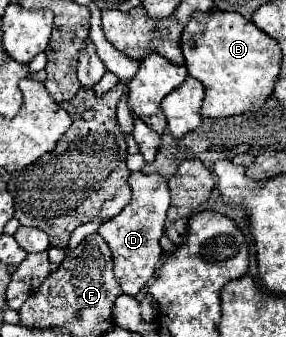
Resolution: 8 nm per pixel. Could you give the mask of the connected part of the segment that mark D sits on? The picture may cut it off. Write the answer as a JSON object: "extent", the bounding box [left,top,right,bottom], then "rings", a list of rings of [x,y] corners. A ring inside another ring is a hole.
{"extent":[98,173,170,297],"rings":[[[132,173],[130,187],[132,187],[132,201],[116,217],[106,221],[98,233],[104,237],[104,241],[112,249],[114,277],[120,283],[122,293],[134,297],[150,281],[150,277],[154,275],[162,259],[162,247],[158,241],[164,233],[166,211],[170,207],[170,193],[168,193],[166,179],[162,179],[156,173],[152,175]]]}

